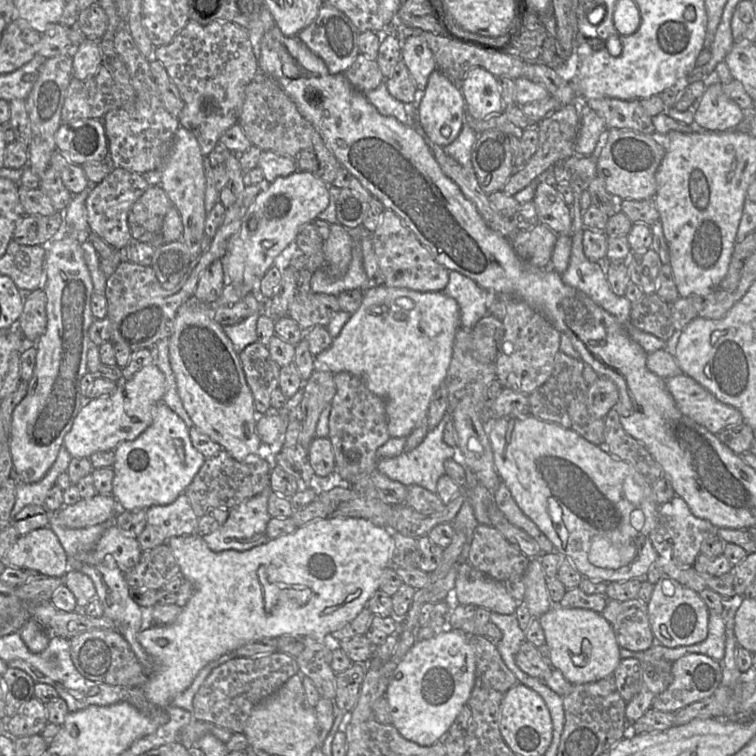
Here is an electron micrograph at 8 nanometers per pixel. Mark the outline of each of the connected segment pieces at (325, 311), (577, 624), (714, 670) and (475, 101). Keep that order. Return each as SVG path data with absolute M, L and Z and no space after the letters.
M297 287L296 296L289 304L287 315L306 332L317 325L327 327L340 310L337 297L323 293L301 296Z
M553 606L539 617L549 647L549 662L571 684L598 681L613 675L621 661L620 646L611 624L601 615L589 609Z
M688 654L671 667L672 680L653 702L652 708L662 712L677 712L711 696L722 680L719 661L704 654Z
M472 67L460 83L467 109L476 119L484 119L504 112L496 77L482 67Z

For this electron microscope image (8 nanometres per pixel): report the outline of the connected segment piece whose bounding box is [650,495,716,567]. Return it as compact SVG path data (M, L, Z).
M675 495L658 509L658 524L650 533L650 539L659 556L671 560L678 567L693 566L700 554L702 542L716 534L716 528L707 520L695 517L686 502Z

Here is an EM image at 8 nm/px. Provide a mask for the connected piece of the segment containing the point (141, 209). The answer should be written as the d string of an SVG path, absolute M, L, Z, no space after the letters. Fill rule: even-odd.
M149 186L128 214L132 238L157 248L164 244L162 226L172 203L161 186Z

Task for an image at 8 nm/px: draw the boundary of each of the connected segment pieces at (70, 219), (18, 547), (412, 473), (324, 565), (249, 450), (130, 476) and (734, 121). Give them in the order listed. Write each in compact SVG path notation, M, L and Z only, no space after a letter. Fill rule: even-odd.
M89 183L83 191L74 195L64 211L64 234L73 235L81 244L88 241L92 233L87 221L85 202L93 187Z
M49 526L20 536L1 561L6 566L29 569L52 577L64 577L70 569L69 558Z
M446 412L439 424L428 431L423 441L417 447L411 451L404 451L396 457L380 458L377 469L390 479L400 482L405 486L416 484L432 493L436 493L439 477L446 474L444 462L447 459L453 459L457 451L462 453L459 447L451 447L444 442L444 428L450 420L451 414Z
M349 516L315 519L291 534L270 539L245 551L214 552L197 533L171 537L167 543L180 566L182 578L193 585L194 592L173 623L152 625L140 630L137 636L152 659L153 671L143 689L156 709L165 709L172 704L173 699L186 690L210 662L250 642L291 634L310 636L324 643L327 634L353 620L367 606L370 597L380 588L382 574L390 566L394 549L391 531L365 518ZM287 587L301 588L302 591L309 588L311 595L303 602L301 590Z
M232 282L223 288L221 296L211 303L197 300L195 297L186 301L177 311L173 332L169 337L169 358L174 373L179 396L183 406L192 419L194 426L202 433L222 446L234 459L245 461L248 455L257 454L262 441L257 433L258 413L254 405L252 391L246 381L239 355L224 332L224 327L215 321L216 311L231 306L254 291L251 285Z
M161 401L154 406L151 425L137 439L115 449L112 496L120 509L128 511L171 504L192 483L205 460L193 446L184 420Z
M721 82L705 88L694 112L694 123L708 132L733 130L743 118L744 110L724 94Z

